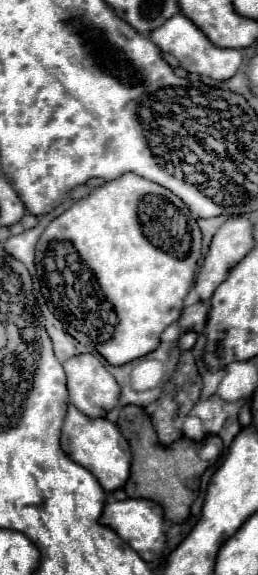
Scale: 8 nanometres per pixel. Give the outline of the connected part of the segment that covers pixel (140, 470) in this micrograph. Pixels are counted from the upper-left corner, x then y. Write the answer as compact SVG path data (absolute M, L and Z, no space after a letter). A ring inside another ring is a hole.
M125 406L119 414L117 424L119 424L123 436L129 440L131 454L143 456L131 464L131 476L124 486L125 494L128 498L149 498L149 500L157 502L163 508L165 520L169 520L173 524L181 524L189 516L189 508L195 500L193 490L187 488L185 476L201 476L207 468L207 462L201 460L197 454L197 450L199 450L199 446L195 446L197 442L177 440L171 446L161 448L161 444L155 438L155 430L149 422L149 416L139 406Z

